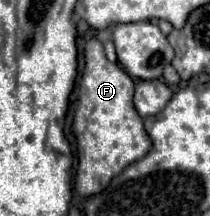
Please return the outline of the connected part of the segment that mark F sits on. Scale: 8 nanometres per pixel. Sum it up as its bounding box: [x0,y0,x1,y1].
[72,39,150,197]

